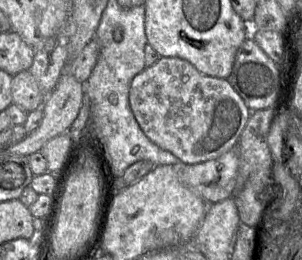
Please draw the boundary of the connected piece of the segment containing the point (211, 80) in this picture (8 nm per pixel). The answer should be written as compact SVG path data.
M160 57L156 63L135 75L130 84L129 104L143 133L186 164L215 159L236 147L251 113L227 79L204 75L179 57Z

